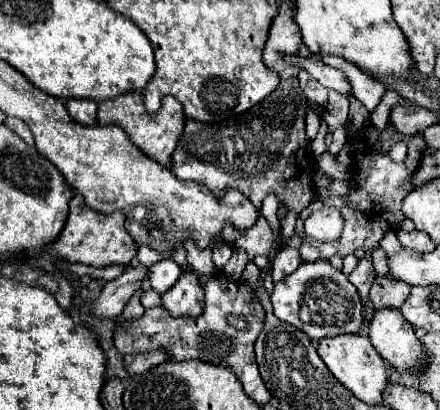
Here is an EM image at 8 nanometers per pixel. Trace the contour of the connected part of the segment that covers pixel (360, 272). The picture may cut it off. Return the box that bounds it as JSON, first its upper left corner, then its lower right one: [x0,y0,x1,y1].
[349,256,375,320]

